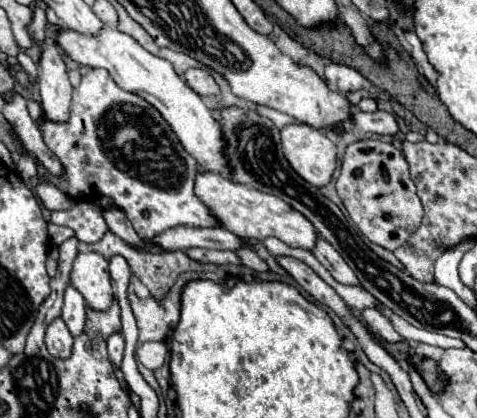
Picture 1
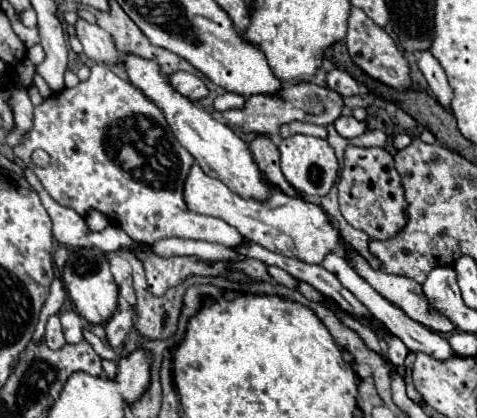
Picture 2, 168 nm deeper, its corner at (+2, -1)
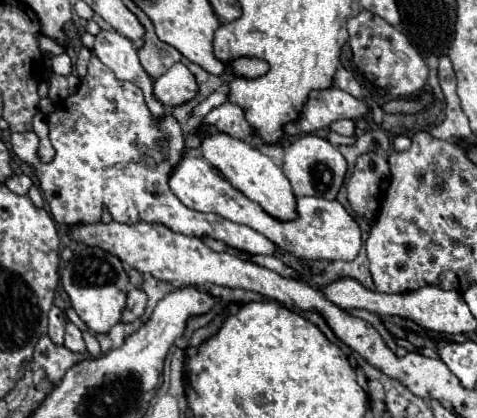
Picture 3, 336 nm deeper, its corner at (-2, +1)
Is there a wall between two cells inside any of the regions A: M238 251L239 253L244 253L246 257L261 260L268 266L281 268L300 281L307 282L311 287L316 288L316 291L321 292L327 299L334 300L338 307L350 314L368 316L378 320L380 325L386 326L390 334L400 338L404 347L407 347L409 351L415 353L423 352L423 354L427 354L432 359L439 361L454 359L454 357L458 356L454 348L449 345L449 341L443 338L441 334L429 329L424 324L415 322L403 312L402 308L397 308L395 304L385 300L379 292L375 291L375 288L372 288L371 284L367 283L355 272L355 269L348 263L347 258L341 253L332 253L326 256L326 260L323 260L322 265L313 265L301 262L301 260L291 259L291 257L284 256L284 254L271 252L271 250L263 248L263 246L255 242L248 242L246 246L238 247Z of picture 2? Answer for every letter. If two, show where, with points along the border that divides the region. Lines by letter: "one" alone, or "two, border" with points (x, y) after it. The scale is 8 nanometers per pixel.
A: two, border (321, 265), (338, 279), (366, 308), (371, 316)

